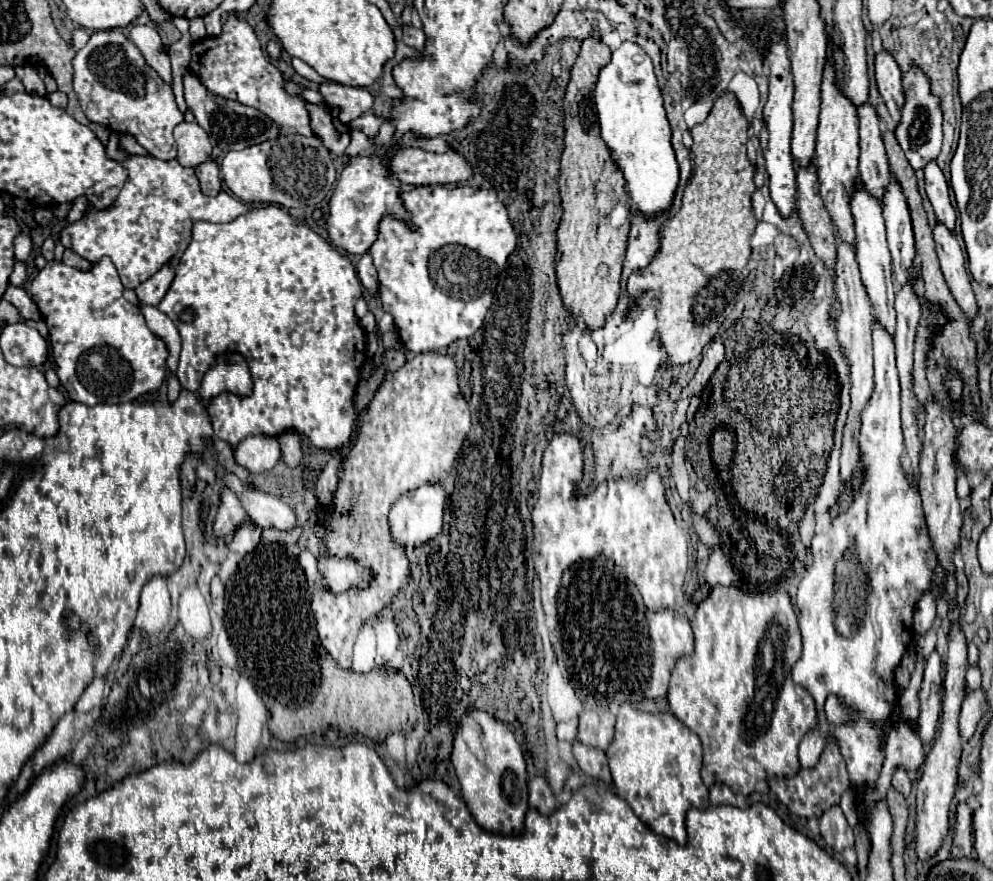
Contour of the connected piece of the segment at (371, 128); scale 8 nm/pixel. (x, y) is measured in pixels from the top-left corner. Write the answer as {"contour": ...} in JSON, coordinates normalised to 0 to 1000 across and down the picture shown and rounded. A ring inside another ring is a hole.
{"contour":[[[366,129],[362,134],[358,134],[355,138],[351,138],[351,148],[364,148],[370,157],[378,157],[382,152],[382,143],[386,141],[384,134],[380,134],[378,129]]]}

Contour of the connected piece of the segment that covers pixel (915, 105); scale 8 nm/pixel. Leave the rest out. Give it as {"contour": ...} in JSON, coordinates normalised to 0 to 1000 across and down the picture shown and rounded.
{"contour":[[[919,73],[913,82],[909,82],[909,107],[911,107],[911,118],[907,123],[907,136],[901,145],[901,152],[917,188],[925,193],[932,191],[934,184],[942,182],[948,173],[948,161],[950,161],[948,114],[940,109],[936,89],[932,86],[932,82],[927,82],[927,77],[923,77],[923,73]]]}

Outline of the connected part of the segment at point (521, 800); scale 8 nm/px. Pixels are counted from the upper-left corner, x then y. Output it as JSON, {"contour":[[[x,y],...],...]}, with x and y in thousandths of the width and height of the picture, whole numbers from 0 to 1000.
{"contour":[[[486,806],[472,808],[458,833],[454,865],[464,890],[464,904],[484,940],[505,949],[521,949],[529,931],[531,913],[531,867],[517,831]]]}

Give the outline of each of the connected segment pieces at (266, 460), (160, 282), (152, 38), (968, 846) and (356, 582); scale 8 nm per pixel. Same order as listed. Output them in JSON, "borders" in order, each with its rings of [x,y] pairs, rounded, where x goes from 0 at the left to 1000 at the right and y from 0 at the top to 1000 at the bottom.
{"borders":[[[[249,495],[239,506],[237,522],[251,536],[265,538],[283,522],[281,502],[275,495]]],[[[172,297],[164,300],[164,304],[162,304],[160,309],[156,309],[150,318],[142,320],[142,322],[136,327],[140,341],[142,341],[144,345],[158,347],[158,345],[164,341],[166,331],[170,329],[170,325],[172,325],[172,320],[174,320],[174,313],[176,313],[174,300],[172,300]]],[[[134,30],[132,32],[132,45],[134,50],[142,57],[146,70],[162,86],[164,93],[168,93],[170,98],[174,98],[174,84],[172,84],[172,70],[170,64],[164,61],[164,50],[160,39],[150,32],[150,30]]],[[[964,913],[962,917],[962,947],[960,947],[960,974],[974,974],[980,967],[980,940],[974,913]]],[[[319,631],[319,647],[327,658],[327,665],[341,674],[351,667],[368,667],[374,658],[374,652],[364,642],[347,642],[347,633]]]]}

